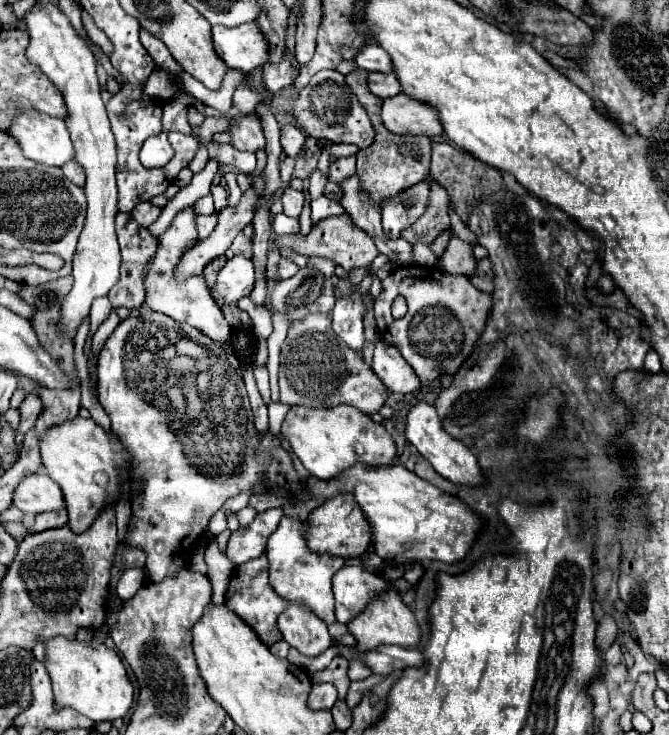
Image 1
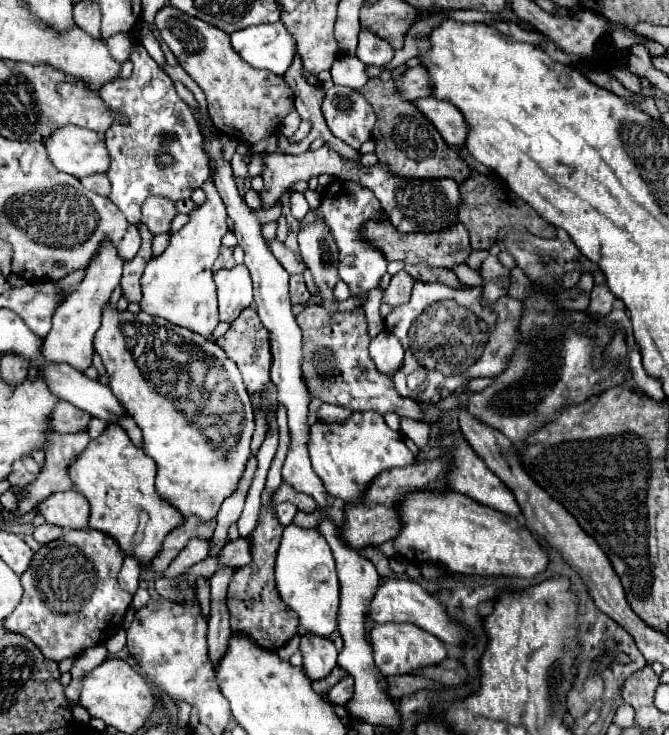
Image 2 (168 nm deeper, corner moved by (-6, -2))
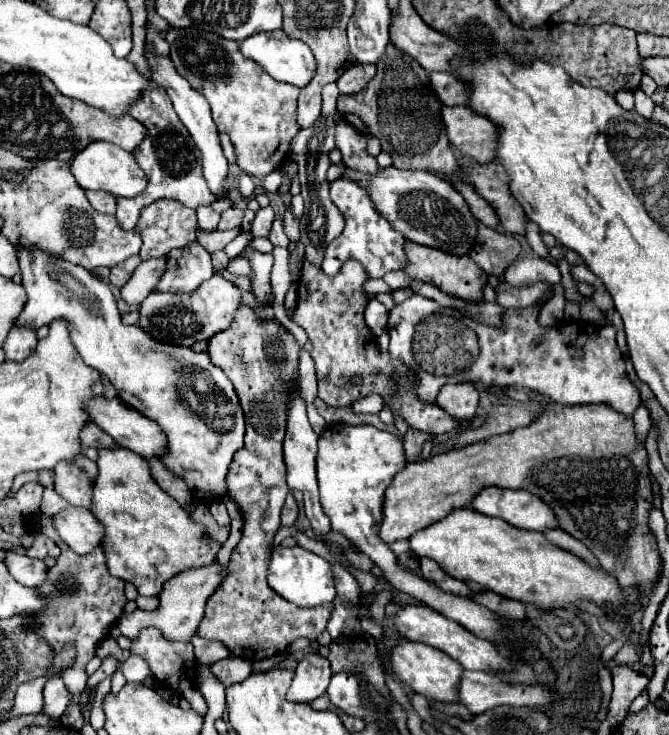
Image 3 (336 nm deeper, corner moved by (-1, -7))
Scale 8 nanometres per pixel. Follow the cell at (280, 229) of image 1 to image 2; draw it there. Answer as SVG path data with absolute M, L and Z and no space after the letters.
M334 180L326 188L326 196L322 198L322 204L316 210L310 210L306 214L306 218L300 222L302 228L312 222L324 222L328 226L328 230L334 236L338 250L340 250L342 266L338 266L338 272L340 272L340 278L350 286L352 298L366 298L370 294L370 290L380 286L380 278L386 274L386 260L384 260L382 252L378 252L374 246L370 246L364 240L364 236L360 234L360 226L370 218L376 220L378 212L380 212L380 202L376 200L376 196L372 192L368 192L368 188L364 188L352 180Z

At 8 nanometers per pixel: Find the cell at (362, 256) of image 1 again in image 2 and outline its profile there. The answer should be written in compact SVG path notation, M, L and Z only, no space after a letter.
M368 220L364 222L364 232L366 240L376 246L388 262L392 260L402 260L416 264L420 260L426 260L430 266L436 268L452 268L456 264L464 264L468 254L470 254L470 242L468 242L468 230L462 222L456 222L444 230L438 232L422 232L422 234L400 234L396 228L392 228L390 222L376 222Z

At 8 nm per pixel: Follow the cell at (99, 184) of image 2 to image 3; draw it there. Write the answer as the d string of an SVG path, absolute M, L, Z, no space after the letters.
M87 191L87 199L93 205L93 209L97 209L99 213L115 213L115 209L117 209L117 199L111 197L109 193Z

